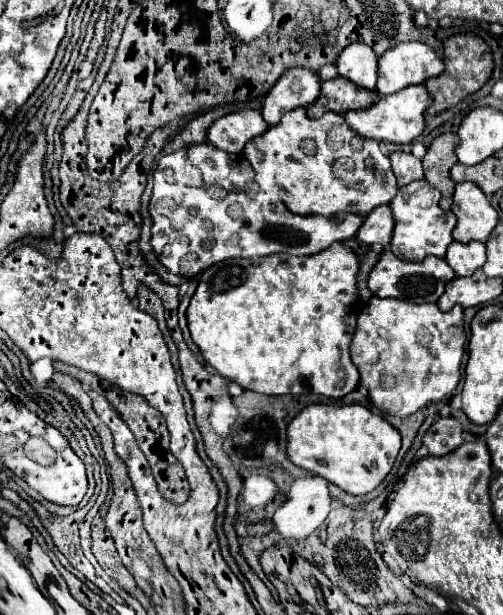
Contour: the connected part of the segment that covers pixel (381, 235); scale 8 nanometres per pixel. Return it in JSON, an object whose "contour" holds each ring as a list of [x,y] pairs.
{"contour":[[[379,206],[379,210],[373,210],[355,234],[355,238],[361,244],[381,244],[383,248],[391,242],[391,230],[393,230],[393,218],[389,206]]]}

